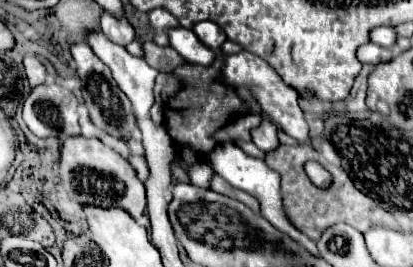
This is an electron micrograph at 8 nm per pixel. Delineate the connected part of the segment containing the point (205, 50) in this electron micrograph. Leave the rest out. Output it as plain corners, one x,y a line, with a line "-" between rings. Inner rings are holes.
169,29
169,41
171,47
187,61
187,63
195,63
195,65
211,65
215,61
215,51
211,51
209,47
205,47
197,35
191,29

